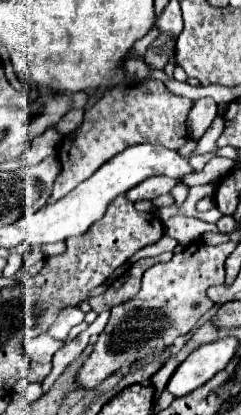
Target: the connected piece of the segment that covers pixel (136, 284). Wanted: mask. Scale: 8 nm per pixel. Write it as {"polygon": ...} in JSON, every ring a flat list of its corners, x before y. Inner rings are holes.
{"polygon":[[162,253,158,257,152,257,152,259,140,259,136,261,134,265,128,267,128,271,124,275,120,275,102,295,98,297,90,297,88,303,92,305,92,309,96,313,100,311,106,311,106,309,112,309,132,297,136,297,136,293,140,291,140,281,142,281,142,273,152,267,154,263,160,263,160,261,170,261,172,253]]}

